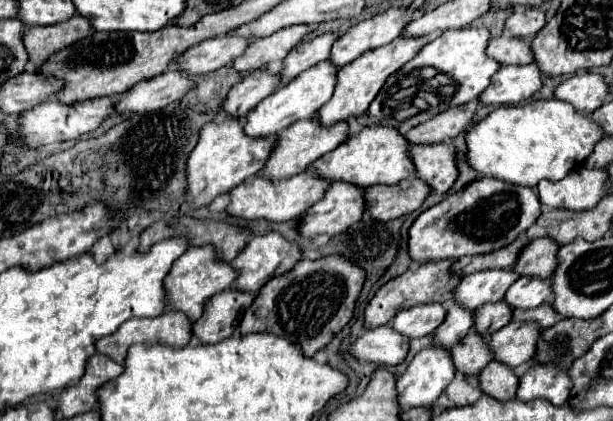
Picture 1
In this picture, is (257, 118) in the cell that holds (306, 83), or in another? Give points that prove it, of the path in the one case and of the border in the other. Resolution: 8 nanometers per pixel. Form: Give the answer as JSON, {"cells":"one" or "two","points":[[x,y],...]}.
{"cells":"one","points":[[272,119]]}

